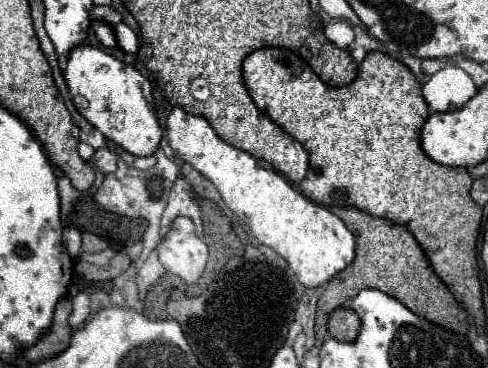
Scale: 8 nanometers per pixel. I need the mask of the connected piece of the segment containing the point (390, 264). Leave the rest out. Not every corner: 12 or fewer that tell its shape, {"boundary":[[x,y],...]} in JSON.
{"boundary":[[334,208],[354,262],[318,300],[316,330],[358,290],[378,288],[458,334],[468,314],[406,226]]}

